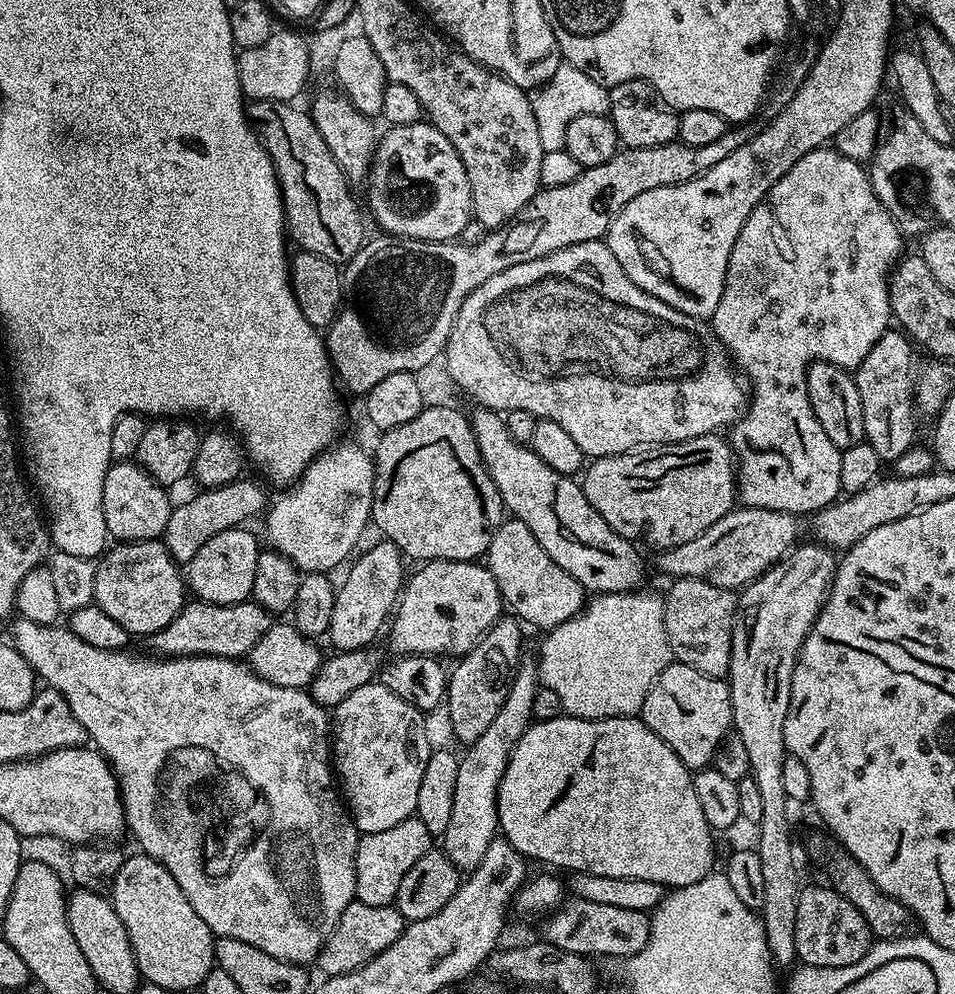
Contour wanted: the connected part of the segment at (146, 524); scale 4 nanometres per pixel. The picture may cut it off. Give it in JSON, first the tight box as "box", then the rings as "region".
{"box":[98,462,174,542],"region":[[[116,462],[108,469],[106,482],[98,501],[98,512],[106,518],[108,535],[116,542],[133,540],[160,540],[166,522],[174,507],[168,501],[165,485],[158,483],[151,474],[135,462]]]}

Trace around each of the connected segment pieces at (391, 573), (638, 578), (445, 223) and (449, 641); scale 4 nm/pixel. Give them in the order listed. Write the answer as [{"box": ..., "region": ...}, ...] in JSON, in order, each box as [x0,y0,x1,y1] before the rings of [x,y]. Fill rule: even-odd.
[{"box":[326,543,406,652],"region":[[[379,543],[369,552],[361,551],[355,557],[356,565],[349,570],[348,581],[335,589],[336,601],[326,636],[327,639],[332,639],[332,644],[336,647],[333,649],[340,652],[359,652],[367,649],[367,644],[375,642],[384,619],[386,624],[397,607],[398,593],[406,580],[406,571],[404,572],[403,566],[400,565],[402,553],[394,544]]]},{"box":[470,406,644,594],"region":[[[476,406],[476,409],[470,412],[470,419],[478,450],[488,467],[488,473],[498,486],[500,497],[504,499],[505,509],[515,519],[530,526],[530,534],[538,538],[542,550],[546,550],[546,554],[550,554],[550,558],[554,558],[554,562],[558,562],[558,566],[562,566],[566,574],[573,576],[592,594],[634,592],[643,585],[640,583],[644,580],[644,564],[636,553],[637,545],[619,536],[606,522],[606,518],[602,518],[602,514],[598,514],[598,510],[590,506],[583,487],[573,477],[558,474],[558,470],[550,470],[550,466],[546,466],[546,462],[542,462],[542,458],[538,458],[538,454],[534,454],[529,445],[517,443],[504,425],[504,416],[501,413],[494,412],[487,406]]]},{"box":[366,122,472,242],"region":[[[421,122],[410,126],[392,126],[387,129],[388,133],[379,137],[376,151],[372,154],[372,166],[368,169],[366,185],[368,184],[368,208],[376,219],[376,224],[381,233],[390,236],[404,236],[408,240],[439,240],[441,242],[452,242],[461,235],[463,227],[466,226],[472,215],[472,195],[470,194],[470,178],[466,178],[466,166],[462,166],[462,158],[458,158],[458,150],[450,144],[450,138],[442,134],[442,130],[435,128],[433,124]]]},{"box":[388,560,502,658],"region":[[[429,560],[417,568],[420,569],[413,576],[411,573],[403,585],[402,599],[391,621],[392,633],[388,640],[392,643],[393,653],[437,658],[443,657],[443,652],[451,658],[465,656],[502,615],[502,597],[496,579],[483,563],[471,560]]]}]

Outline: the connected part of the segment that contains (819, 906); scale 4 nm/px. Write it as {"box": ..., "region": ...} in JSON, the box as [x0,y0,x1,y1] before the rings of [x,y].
{"box":[794,886,874,968],"region":[[[831,886],[801,887],[798,914],[794,918],[794,946],[800,964],[819,968],[841,968],[858,962],[867,954],[874,937],[866,918],[841,892]]]}

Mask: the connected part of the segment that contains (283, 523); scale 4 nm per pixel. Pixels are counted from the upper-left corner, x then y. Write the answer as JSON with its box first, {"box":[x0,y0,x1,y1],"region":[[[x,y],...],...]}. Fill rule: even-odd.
{"box":[263,442,375,573],"region":[[[340,442],[329,448],[327,452],[320,453],[303,476],[285,491],[288,493],[278,497],[273,504],[271,501],[270,507],[263,513],[265,536],[263,539],[266,544],[268,539],[267,547],[271,551],[281,552],[286,558],[290,558],[290,562],[294,562],[294,566],[300,569],[301,573],[331,573],[331,568],[338,567],[348,555],[351,557],[357,551],[356,543],[359,542],[364,527],[369,527],[372,518],[372,491],[375,477],[374,456],[369,449],[367,452],[356,444]]]}

